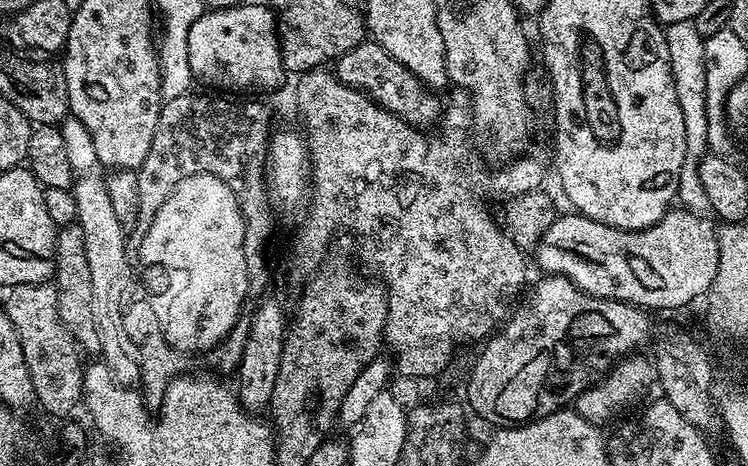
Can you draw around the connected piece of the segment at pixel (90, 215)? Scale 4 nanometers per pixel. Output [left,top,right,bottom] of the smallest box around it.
[60,116,141,385]

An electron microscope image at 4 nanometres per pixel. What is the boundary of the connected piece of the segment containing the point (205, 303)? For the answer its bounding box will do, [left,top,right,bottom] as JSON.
[138,174,249,354]

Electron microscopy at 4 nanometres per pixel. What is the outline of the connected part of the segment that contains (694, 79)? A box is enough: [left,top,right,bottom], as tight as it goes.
[665,20,715,219]

